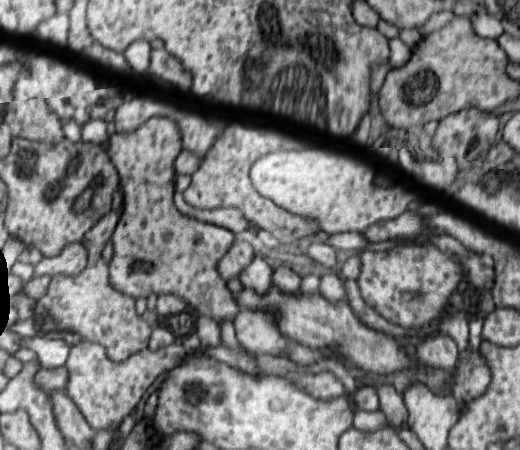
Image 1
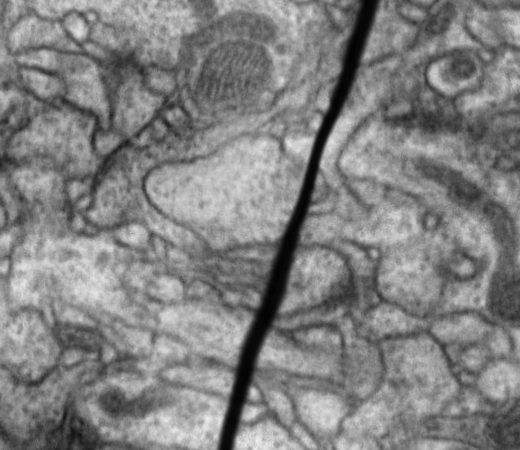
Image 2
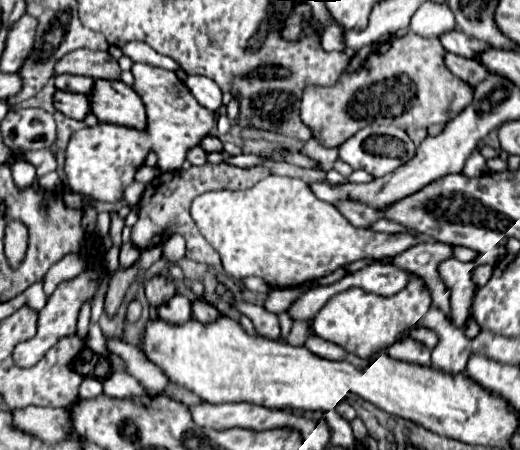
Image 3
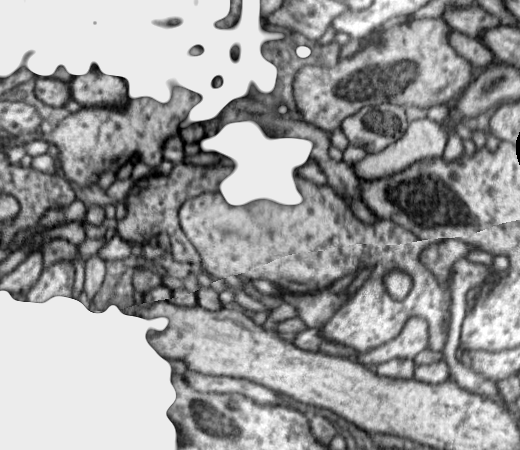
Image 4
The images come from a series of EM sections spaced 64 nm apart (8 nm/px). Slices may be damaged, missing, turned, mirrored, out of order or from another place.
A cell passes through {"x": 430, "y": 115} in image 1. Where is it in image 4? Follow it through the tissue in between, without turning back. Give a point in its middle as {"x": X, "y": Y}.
{"x": 410, "y": 62}

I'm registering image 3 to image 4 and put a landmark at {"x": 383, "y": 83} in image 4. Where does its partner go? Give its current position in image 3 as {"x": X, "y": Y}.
{"x": 381, "y": 102}

